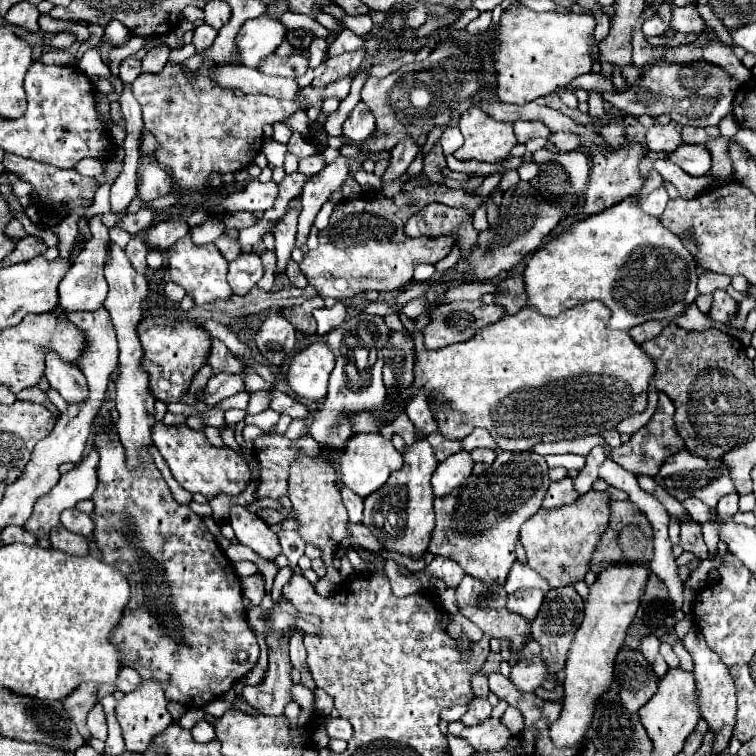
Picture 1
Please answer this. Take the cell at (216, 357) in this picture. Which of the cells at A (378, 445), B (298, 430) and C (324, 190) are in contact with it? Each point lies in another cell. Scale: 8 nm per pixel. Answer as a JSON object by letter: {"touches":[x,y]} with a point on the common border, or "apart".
{"A":"apart","B":"apart","C":"apart"}

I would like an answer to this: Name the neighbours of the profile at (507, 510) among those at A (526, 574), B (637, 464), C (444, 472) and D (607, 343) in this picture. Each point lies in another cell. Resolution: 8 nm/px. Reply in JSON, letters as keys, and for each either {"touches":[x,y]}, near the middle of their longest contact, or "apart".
{"A":{"touches":[509,571]},"B":"apart","C":{"touches":[454,490]},"D":{"touches":[515,451]}}

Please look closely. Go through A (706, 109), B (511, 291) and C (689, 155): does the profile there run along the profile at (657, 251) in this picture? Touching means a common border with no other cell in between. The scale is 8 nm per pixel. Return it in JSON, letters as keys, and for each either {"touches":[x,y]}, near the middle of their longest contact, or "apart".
{"A":"apart","B":{"touches":[525,289]},"C":"apart"}

